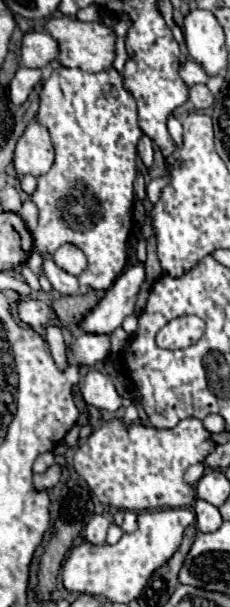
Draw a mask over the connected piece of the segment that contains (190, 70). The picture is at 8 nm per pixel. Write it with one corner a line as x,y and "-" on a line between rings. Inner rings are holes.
188,59
188,61
180,67
180,77
184,79
184,83
186,83
188,87
192,87
192,85
196,85
196,83
208,83
208,79
210,79
210,75
204,71
204,67
200,67
200,63
196,63
196,61
192,61
192,59

